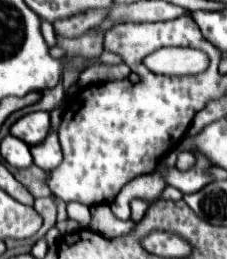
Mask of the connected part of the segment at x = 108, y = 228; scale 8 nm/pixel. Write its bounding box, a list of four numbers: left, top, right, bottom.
[90,204,136,238]

